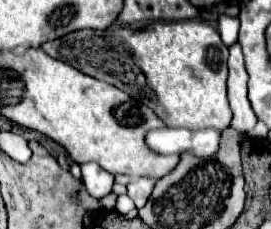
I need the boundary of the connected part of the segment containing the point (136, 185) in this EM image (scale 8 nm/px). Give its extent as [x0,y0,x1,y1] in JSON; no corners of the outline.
[128,178,156,208]

